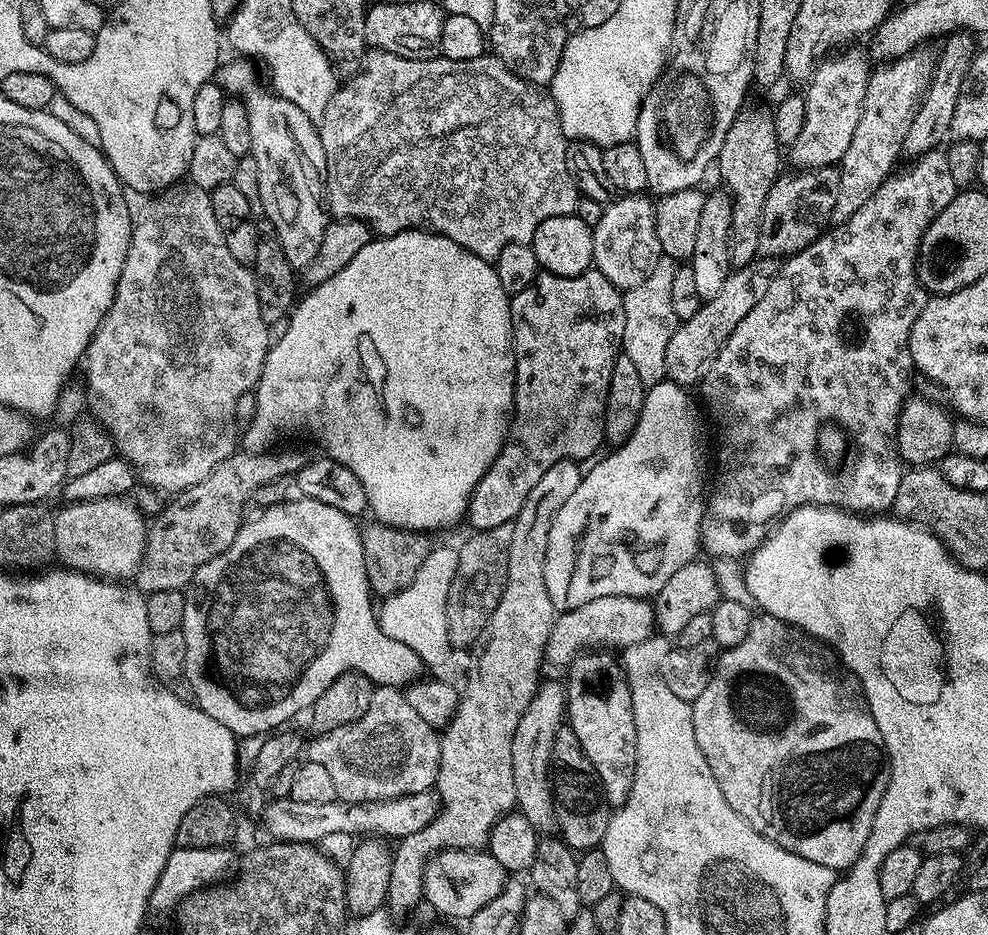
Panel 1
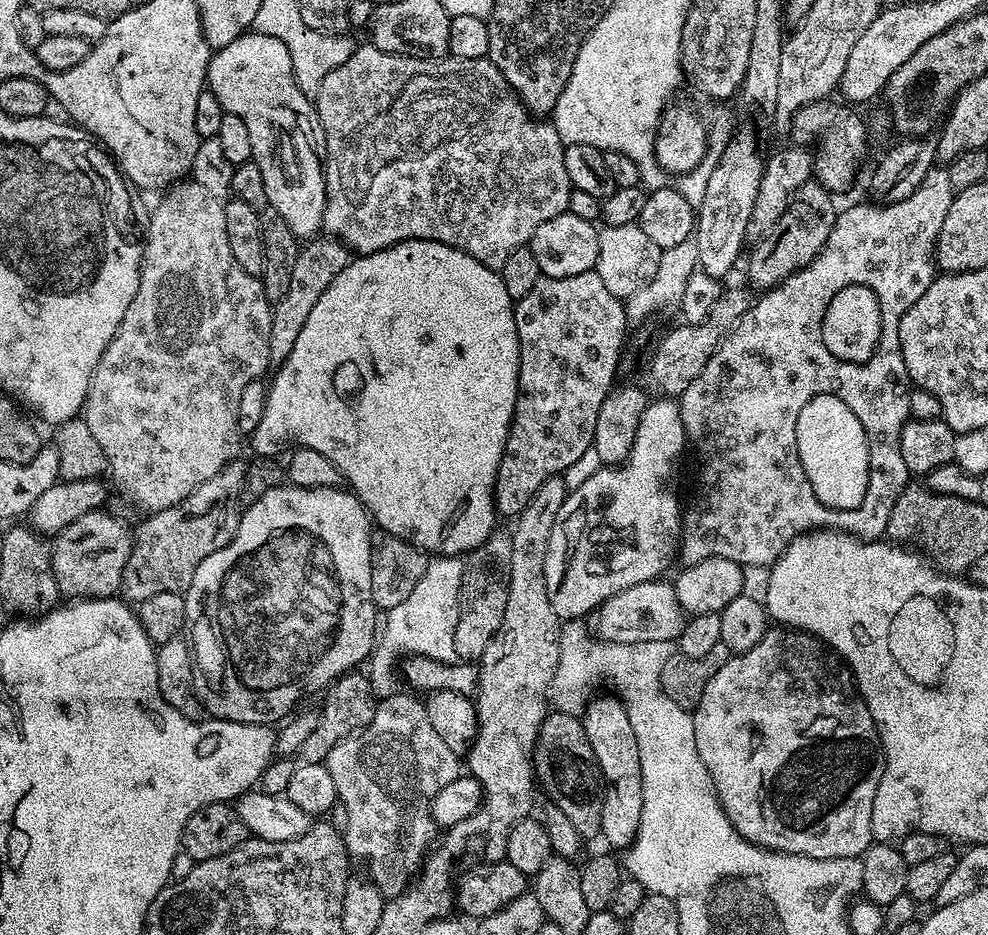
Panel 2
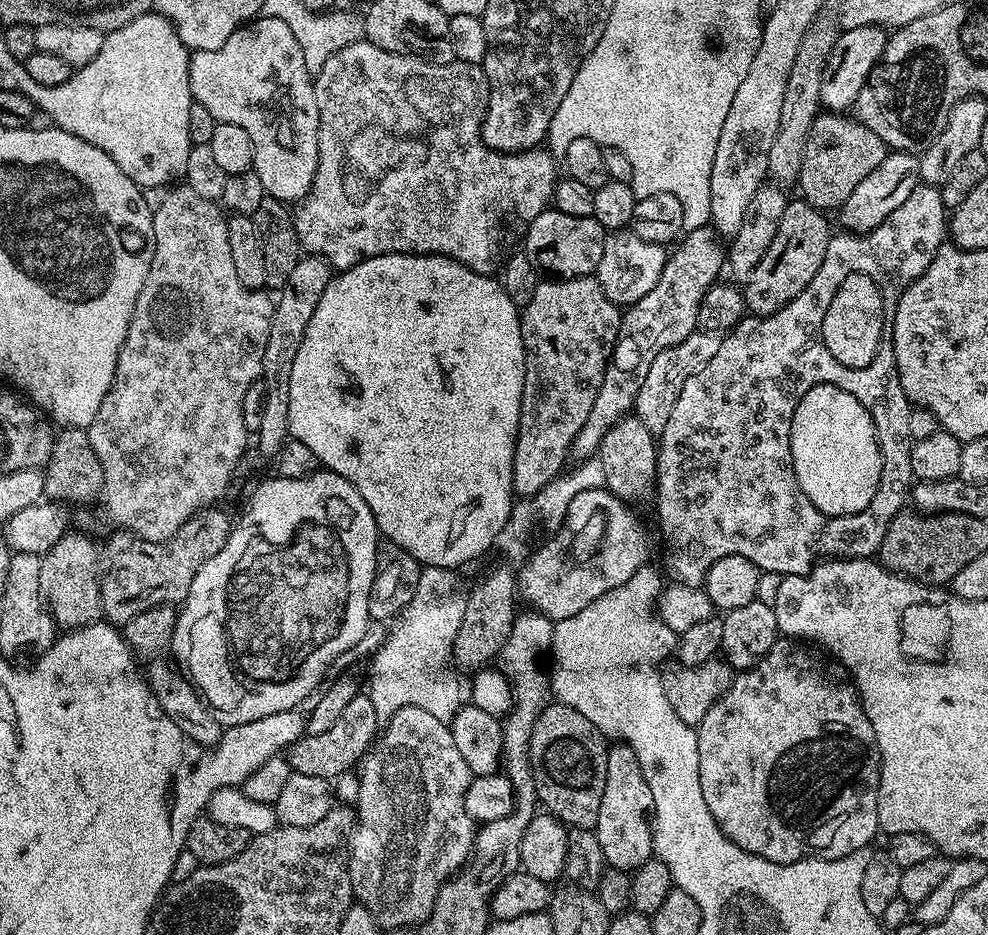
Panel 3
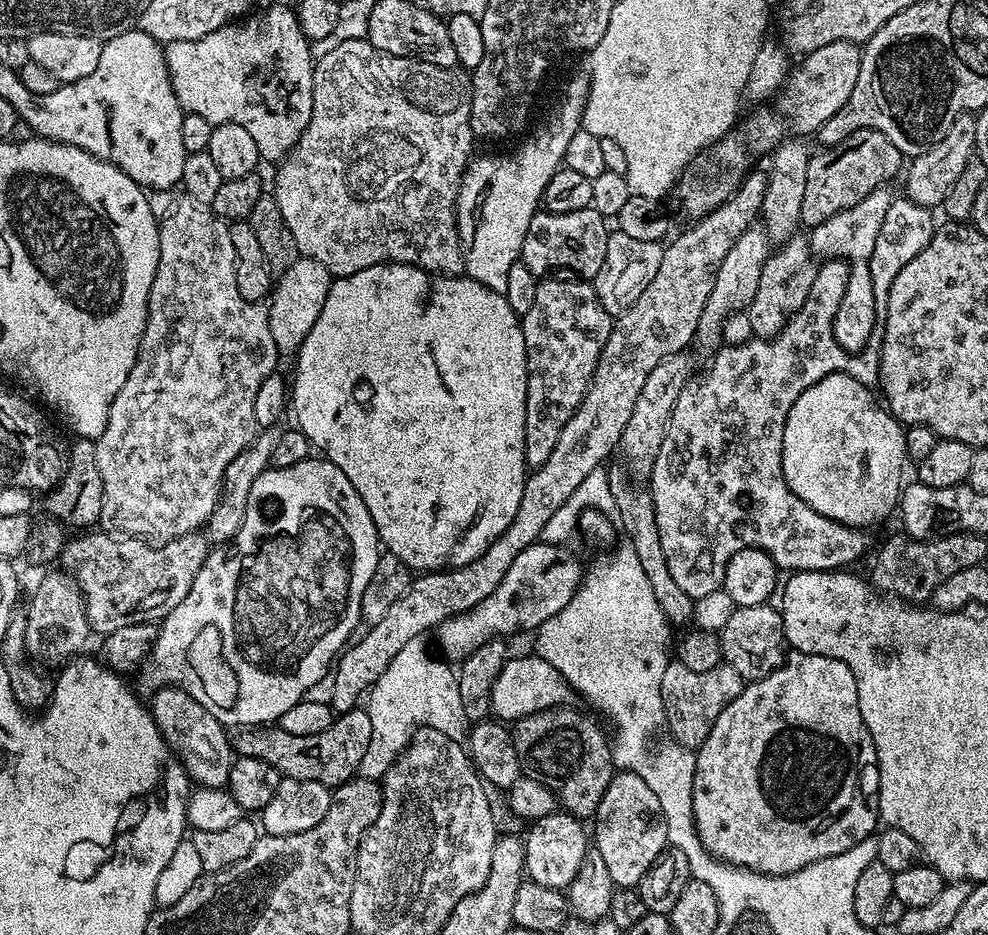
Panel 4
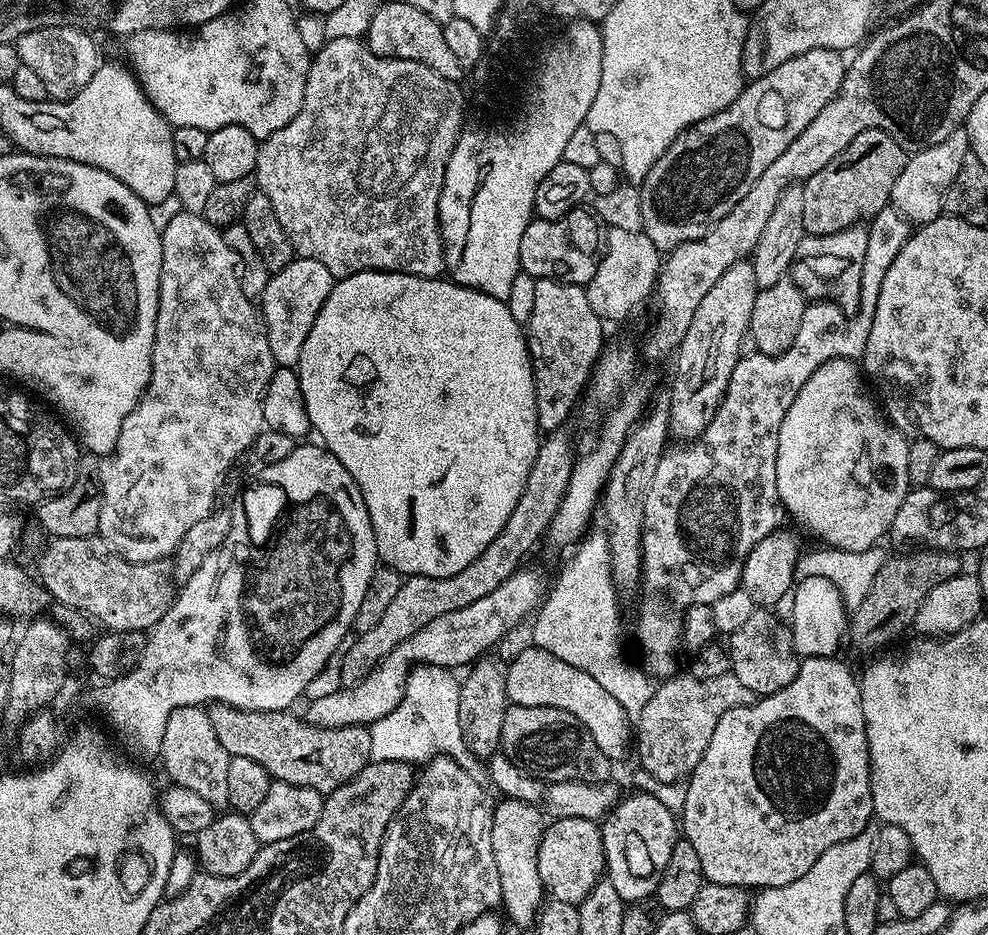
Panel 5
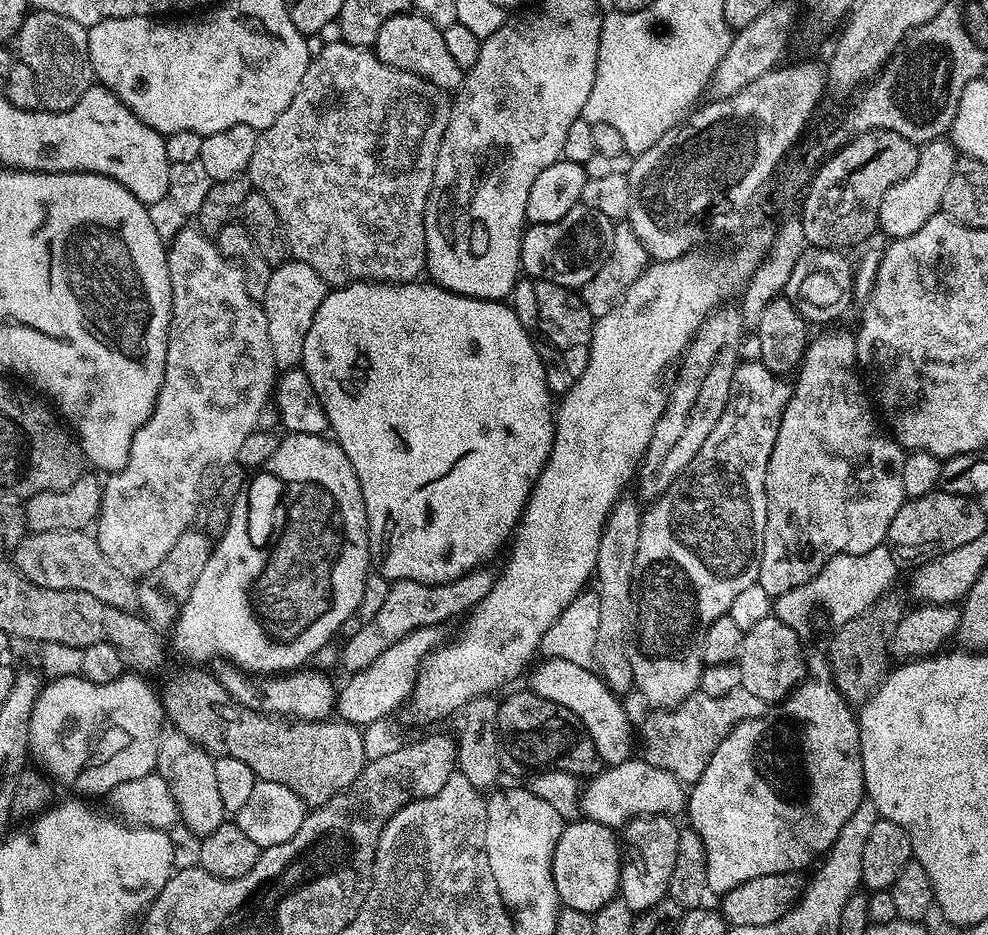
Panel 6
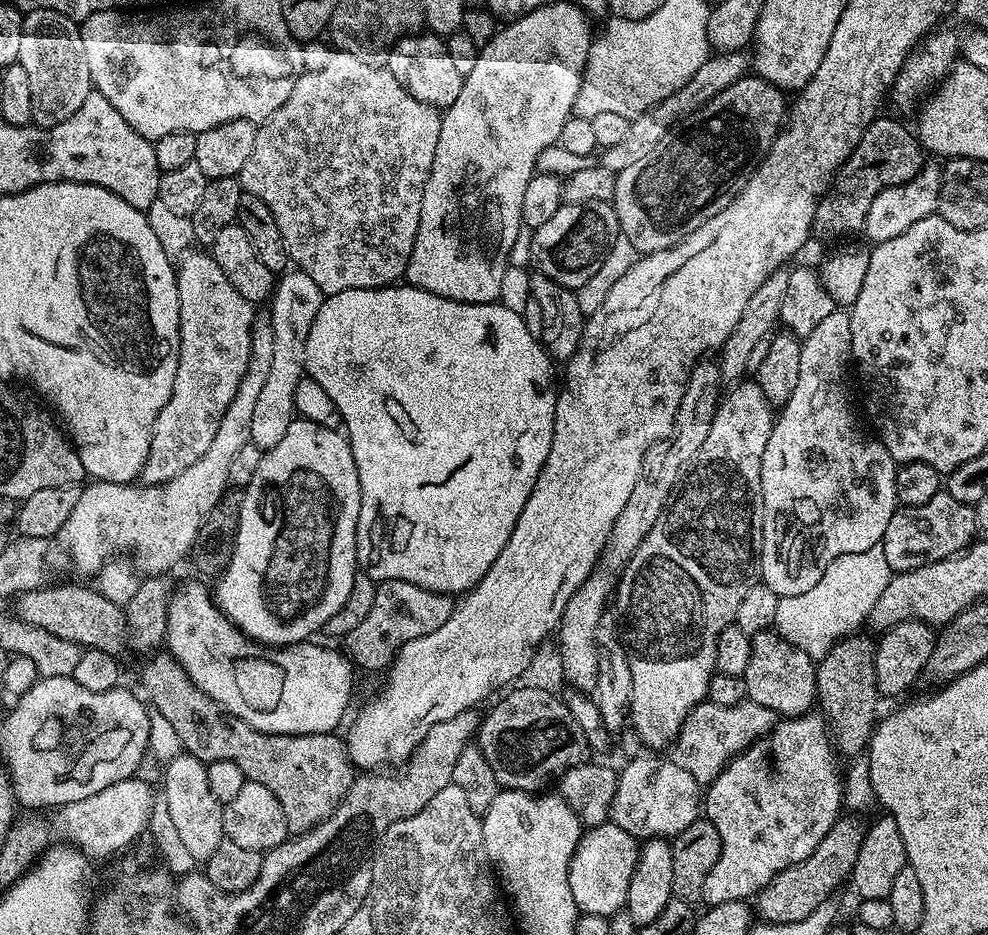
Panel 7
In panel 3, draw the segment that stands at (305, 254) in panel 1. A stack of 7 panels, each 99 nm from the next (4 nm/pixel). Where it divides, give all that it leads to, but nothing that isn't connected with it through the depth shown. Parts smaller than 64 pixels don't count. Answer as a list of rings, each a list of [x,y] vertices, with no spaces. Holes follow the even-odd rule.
[[[261,14],[234,30],[218,50],[192,52],[188,61],[188,81],[193,101],[206,106],[217,124],[233,124],[246,130],[254,145],[251,171],[262,178],[267,195],[285,202],[299,202],[308,195],[318,166],[316,86],[313,73],[306,70],[306,58],[302,58],[298,38],[294,38],[294,30],[290,30],[282,18]]]

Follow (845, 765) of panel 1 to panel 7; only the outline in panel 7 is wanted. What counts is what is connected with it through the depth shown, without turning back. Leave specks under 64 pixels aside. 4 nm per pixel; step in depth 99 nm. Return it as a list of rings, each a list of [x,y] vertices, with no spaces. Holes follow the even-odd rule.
[[[815,711],[806,712],[803,716],[781,719],[772,731],[767,732],[760,740],[752,743],[745,752],[737,754],[725,766],[722,774],[718,774],[718,778],[712,784],[707,785],[702,796],[702,812],[706,819],[712,823],[714,830],[718,830],[718,838],[722,838],[722,850],[718,854],[718,862],[714,862],[714,870],[710,870],[710,874],[706,874],[706,882],[702,882],[700,896],[702,900],[705,900],[703,902],[705,905],[711,906],[722,902],[748,900],[755,897],[775,876],[782,874],[782,870],[786,870],[790,866],[810,858],[810,854],[814,854],[818,842],[822,842],[822,838],[826,838],[830,826],[834,826],[834,822],[840,819],[842,815],[844,781],[842,779],[842,768],[836,765],[836,756],[838,757],[838,752],[834,747],[834,736],[829,729],[827,719]]]

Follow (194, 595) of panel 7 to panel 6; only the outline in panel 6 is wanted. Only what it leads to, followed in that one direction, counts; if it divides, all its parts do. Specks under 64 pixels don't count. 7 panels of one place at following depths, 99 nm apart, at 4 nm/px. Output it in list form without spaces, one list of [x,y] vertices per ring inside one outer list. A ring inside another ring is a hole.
[[[224,666],[218,672],[220,685],[239,704],[266,716],[283,716],[297,720],[327,720],[333,715],[336,706],[337,685],[331,684],[320,672],[297,670],[287,674],[261,676],[249,674],[235,666]]]

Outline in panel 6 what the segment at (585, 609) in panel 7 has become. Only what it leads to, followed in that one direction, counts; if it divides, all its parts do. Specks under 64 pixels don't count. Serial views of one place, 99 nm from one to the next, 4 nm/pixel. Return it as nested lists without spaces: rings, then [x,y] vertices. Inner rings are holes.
[[[736,306],[717,308],[698,326],[694,338],[680,357],[680,370],[672,383],[672,391],[668,393],[668,405],[662,418],[658,418],[650,446],[638,465],[641,501],[657,500],[671,486],[674,478],[678,478],[678,474],[685,472],[690,462],[694,462],[694,454],[702,450],[702,442],[706,442],[706,438],[710,438],[710,430],[718,426],[718,418],[722,418],[722,410],[726,410],[726,402],[730,398],[730,382],[738,363],[740,341],[745,335],[746,325]]]

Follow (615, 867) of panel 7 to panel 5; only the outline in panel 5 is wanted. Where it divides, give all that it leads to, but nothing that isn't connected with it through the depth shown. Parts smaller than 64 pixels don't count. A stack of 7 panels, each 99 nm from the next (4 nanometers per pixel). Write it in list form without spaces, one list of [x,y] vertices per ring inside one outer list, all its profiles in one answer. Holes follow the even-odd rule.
[[[586,818],[553,819],[545,827],[538,846],[538,878],[542,878],[542,886],[551,899],[558,902],[570,902],[579,906],[582,898],[586,898],[586,894],[590,894],[590,890],[605,875],[604,843],[600,830],[601,825],[597,821],[587,820]]]

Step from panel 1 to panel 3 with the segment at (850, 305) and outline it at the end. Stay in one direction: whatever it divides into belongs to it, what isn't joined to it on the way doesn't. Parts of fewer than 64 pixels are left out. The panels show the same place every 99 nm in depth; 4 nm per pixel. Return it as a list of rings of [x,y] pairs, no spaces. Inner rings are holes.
[[[921,182],[917,184],[914,194],[910,194],[910,198],[906,198],[906,202],[902,202],[902,206],[898,206],[898,210],[894,210],[894,214],[890,214],[890,218],[886,218],[886,222],[882,222],[872,232],[853,234],[844,230],[839,234],[841,236],[833,235],[829,239],[826,246],[826,258],[822,258],[822,266],[818,266],[818,274],[814,274],[814,278],[810,278],[810,286],[806,286],[806,290],[802,290],[802,294],[798,294],[798,298],[786,302],[786,306],[782,306],[782,310],[778,310],[769,316],[748,314],[745,315],[745,320],[739,321],[737,319],[733,323],[731,332],[721,339],[714,358],[710,358],[710,362],[706,362],[706,366],[702,366],[702,370],[698,370],[698,374],[686,378],[686,386],[682,386],[682,394],[678,394],[678,402],[670,414],[670,419],[667,420],[666,426],[658,434],[656,480],[654,483],[656,516],[660,519],[660,532],[664,535],[665,546],[668,547],[668,572],[672,575],[671,579],[675,583],[693,586],[703,585],[710,566],[714,566],[714,562],[718,562],[718,558],[726,558],[727,556],[741,556],[750,562],[754,562],[757,568],[765,573],[780,572],[779,575],[781,577],[807,576],[816,567],[817,563],[825,558],[866,560],[875,557],[882,546],[882,538],[886,538],[886,530],[890,530],[890,522],[894,522],[894,518],[898,513],[905,511],[906,505],[909,503],[914,483],[914,477],[910,470],[910,450],[914,443],[910,434],[910,414],[912,413],[913,405],[902,390],[902,382],[898,378],[898,366],[894,358],[891,323],[886,322],[882,326],[881,337],[878,339],[880,356],[876,356],[876,360],[872,360],[872,364],[868,364],[868,368],[864,368],[864,372],[848,372],[849,368],[846,366],[840,368],[841,364],[836,363],[833,354],[830,354],[829,347],[823,341],[823,324],[829,319],[827,308],[831,306],[831,299],[835,297],[835,292],[842,286],[843,279],[849,278],[849,276],[854,275],[856,272],[868,275],[880,287],[885,313],[891,314],[896,311],[896,303],[904,289],[909,288],[928,269],[930,262],[934,262],[941,244],[945,243],[946,209],[942,202],[942,194],[937,185]],[[819,384],[833,384],[850,394],[854,394],[854,398],[858,398],[862,402],[862,406],[866,406],[870,418],[876,424],[876,437],[880,443],[880,453],[884,459],[884,469],[882,470],[880,485],[870,502],[870,506],[866,506],[866,510],[862,510],[858,514],[850,514],[849,516],[827,516],[822,514],[822,510],[818,510],[814,506],[814,502],[810,502],[810,498],[806,498],[806,494],[802,494],[802,486],[798,486],[798,478],[794,474],[792,451],[790,450],[790,426],[794,418],[794,410],[798,406],[798,402],[806,394],[806,390],[810,390]]]

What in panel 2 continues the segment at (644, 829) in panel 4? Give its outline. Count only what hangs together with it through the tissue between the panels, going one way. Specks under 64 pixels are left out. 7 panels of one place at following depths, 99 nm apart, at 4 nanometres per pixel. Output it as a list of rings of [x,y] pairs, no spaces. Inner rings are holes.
[[[597,695],[589,700],[582,719],[594,758],[598,758],[598,766],[604,775],[600,836],[610,847],[624,850],[634,842],[642,818],[642,762],[638,754],[638,738],[634,738],[634,726],[630,726],[624,704],[619,696],[608,695]]]

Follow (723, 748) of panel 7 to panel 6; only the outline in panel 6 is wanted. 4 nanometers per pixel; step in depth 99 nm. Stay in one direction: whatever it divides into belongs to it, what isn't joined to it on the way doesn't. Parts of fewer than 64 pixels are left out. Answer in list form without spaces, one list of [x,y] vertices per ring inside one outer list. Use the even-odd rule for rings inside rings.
[[[739,687],[729,692],[723,692],[721,696],[711,696],[699,690],[687,696],[681,704],[677,704],[675,708],[667,710],[652,710],[648,715],[643,717],[641,726],[638,728],[638,744],[644,747],[642,758],[650,766],[658,766],[658,770],[666,770],[670,774],[674,774],[674,778],[678,778],[681,784],[691,786],[696,783],[698,778],[702,778],[702,770],[706,770],[706,762],[710,762],[710,758],[714,754],[714,750],[718,750],[718,746],[722,742],[722,738],[726,738],[726,734],[730,734],[730,730],[734,726],[738,726],[742,722],[746,722],[750,718],[758,718],[762,714],[766,714],[770,705],[762,698],[757,698],[755,694],[750,694],[750,690]]]

